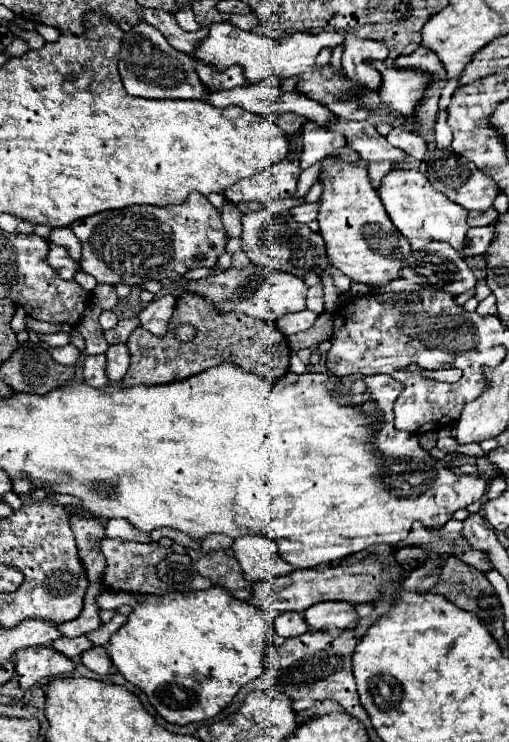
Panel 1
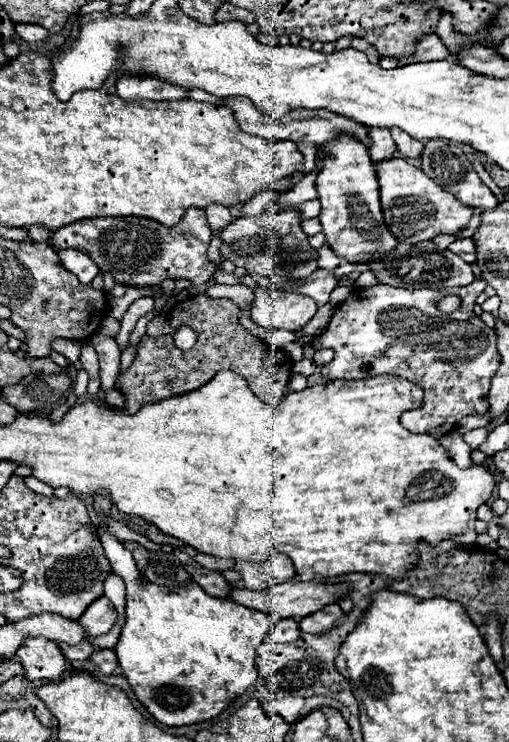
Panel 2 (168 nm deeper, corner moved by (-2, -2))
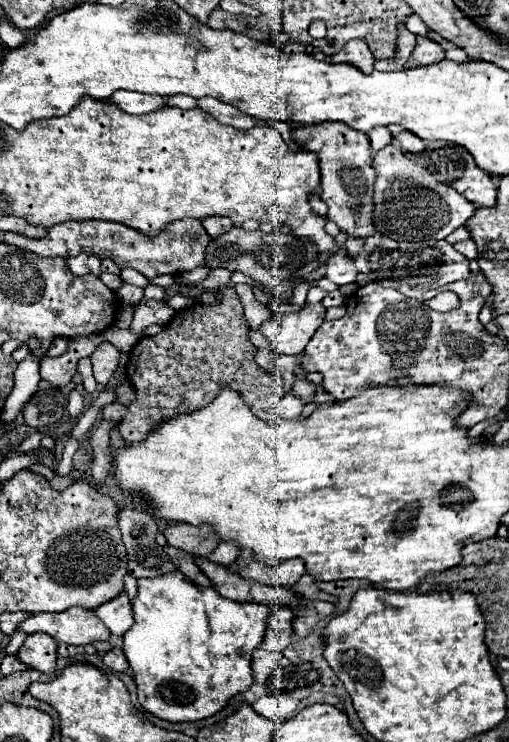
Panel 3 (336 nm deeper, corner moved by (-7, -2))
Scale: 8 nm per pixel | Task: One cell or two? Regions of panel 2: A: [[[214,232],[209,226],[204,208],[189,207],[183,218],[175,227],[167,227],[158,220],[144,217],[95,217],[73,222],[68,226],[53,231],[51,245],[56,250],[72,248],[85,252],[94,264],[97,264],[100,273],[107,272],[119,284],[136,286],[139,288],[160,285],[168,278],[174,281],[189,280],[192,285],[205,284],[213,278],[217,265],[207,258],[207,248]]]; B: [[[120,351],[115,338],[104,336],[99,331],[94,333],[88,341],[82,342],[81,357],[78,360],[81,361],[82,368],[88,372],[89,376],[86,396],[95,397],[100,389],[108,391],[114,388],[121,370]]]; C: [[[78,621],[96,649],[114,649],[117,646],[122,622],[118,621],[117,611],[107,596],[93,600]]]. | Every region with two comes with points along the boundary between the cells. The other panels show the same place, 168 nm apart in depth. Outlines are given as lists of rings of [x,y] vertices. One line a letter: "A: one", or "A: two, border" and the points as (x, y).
A: one
B: two, border (89, 340), (97, 354), (101, 388)
C: two, border (118, 621), (106, 632), (89, 638)

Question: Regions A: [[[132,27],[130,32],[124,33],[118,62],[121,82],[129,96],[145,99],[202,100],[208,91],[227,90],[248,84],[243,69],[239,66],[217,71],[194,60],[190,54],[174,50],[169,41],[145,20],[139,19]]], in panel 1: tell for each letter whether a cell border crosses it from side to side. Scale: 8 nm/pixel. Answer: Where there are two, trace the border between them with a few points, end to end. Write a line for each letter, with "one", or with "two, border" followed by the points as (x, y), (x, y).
A: two, border (196, 61), (194, 63), (196, 75), (208, 90)

